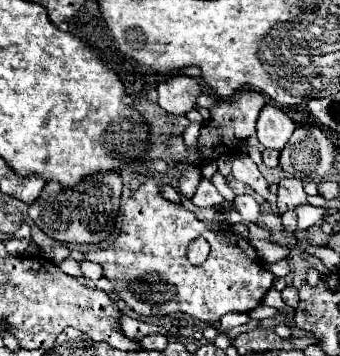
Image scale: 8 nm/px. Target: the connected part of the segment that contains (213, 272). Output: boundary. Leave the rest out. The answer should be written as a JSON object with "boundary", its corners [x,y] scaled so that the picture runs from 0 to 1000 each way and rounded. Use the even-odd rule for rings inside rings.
{"boundary":[[[447,500],[429,517],[418,517],[365,573],[359,640],[335,685],[324,685],[306,702],[253,702],[247,725],[294,742],[306,758],[300,775],[335,798],[347,831],[376,854],[376,865],[388,865],[418,888],[500,888],[518,876],[541,876],[594,904],[629,904],[671,876],[735,876],[753,860],[765,860],[776,826],[806,798],[806,770],[776,753],[776,736],[753,713],[747,691],[694,652],[618,646],[571,607],[571,596],[482,562],[465,539],[471,517],[476,511]],[[582,663],[600,663],[612,674],[618,713],[606,736],[594,736],[588,747],[565,747],[547,725],[547,697]]]}

